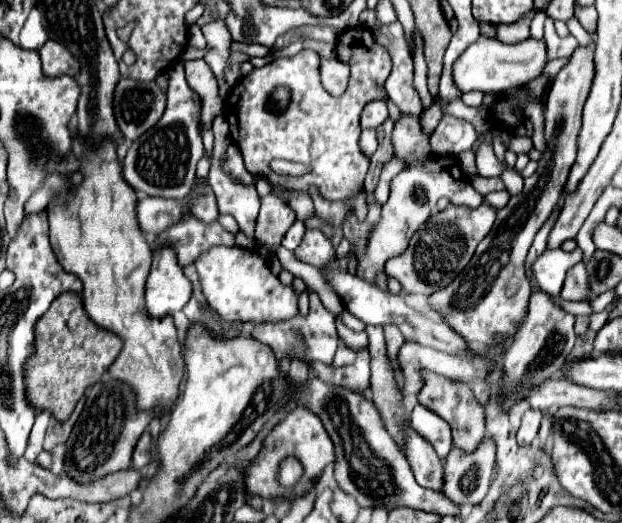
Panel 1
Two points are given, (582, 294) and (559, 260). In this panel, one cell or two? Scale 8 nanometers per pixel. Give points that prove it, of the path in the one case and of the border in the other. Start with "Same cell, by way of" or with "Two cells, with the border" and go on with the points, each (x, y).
Two cells, with the border (559, 297), (568, 270), (570, 270), (572, 266), (575, 266), (576, 264), (583, 262)

